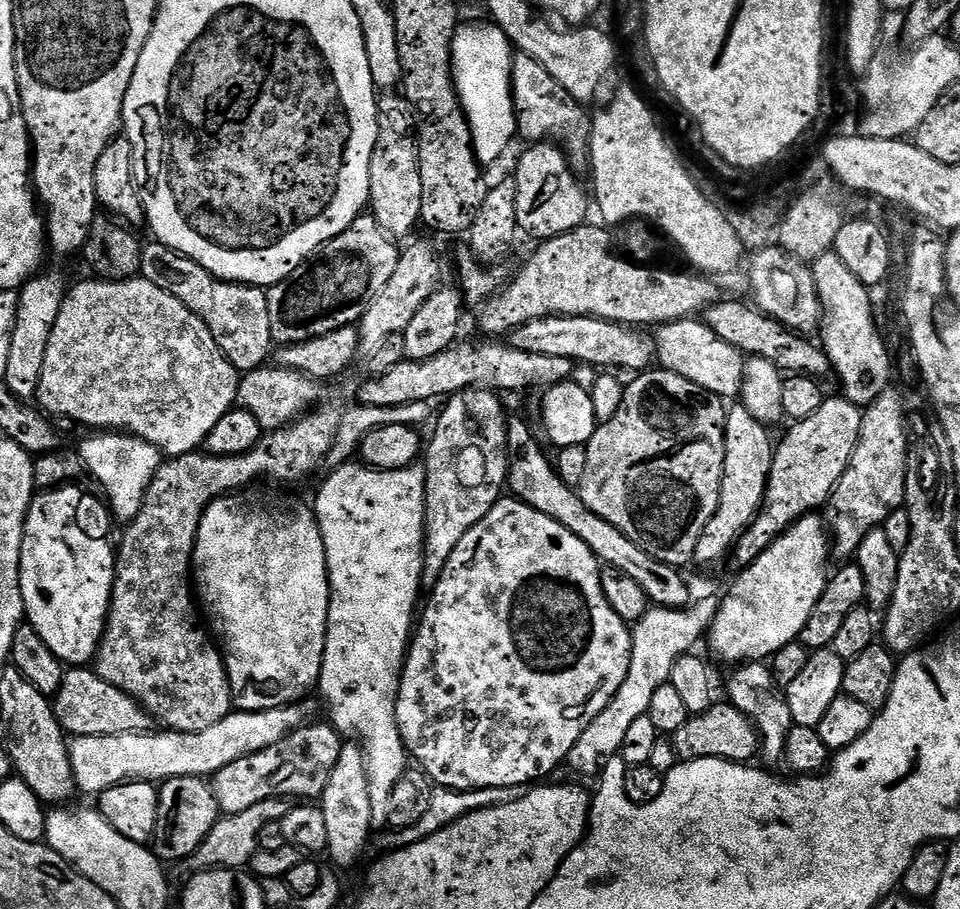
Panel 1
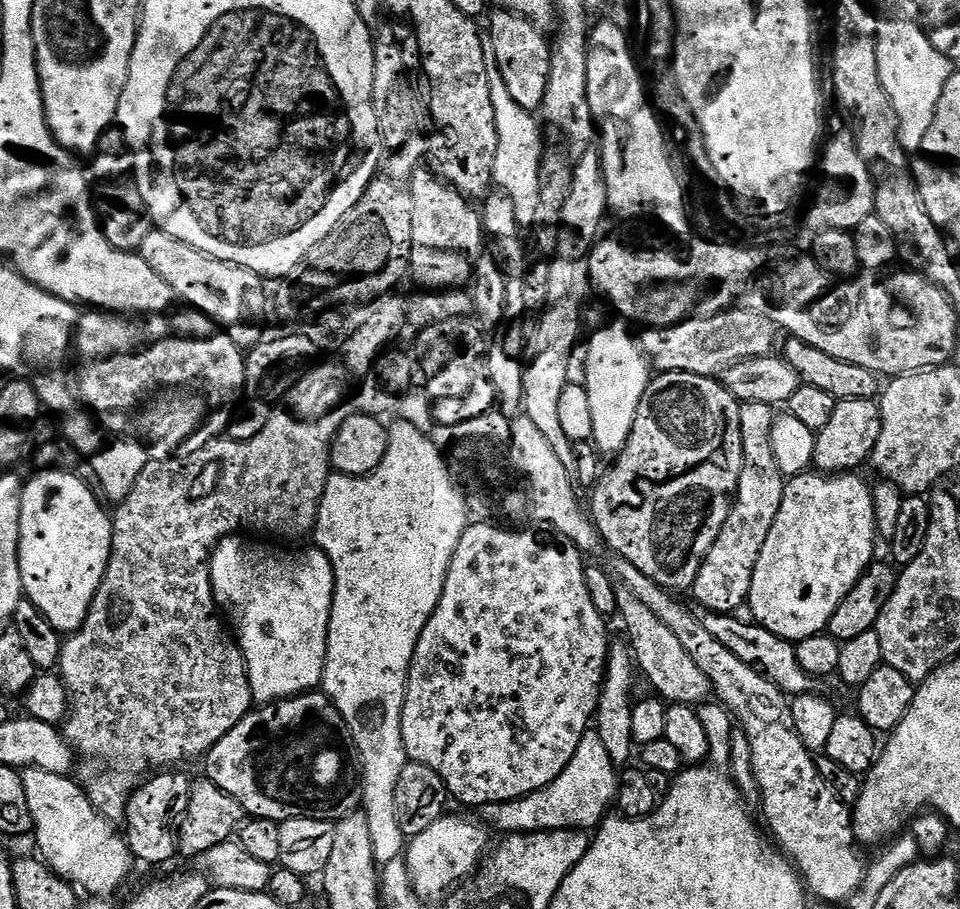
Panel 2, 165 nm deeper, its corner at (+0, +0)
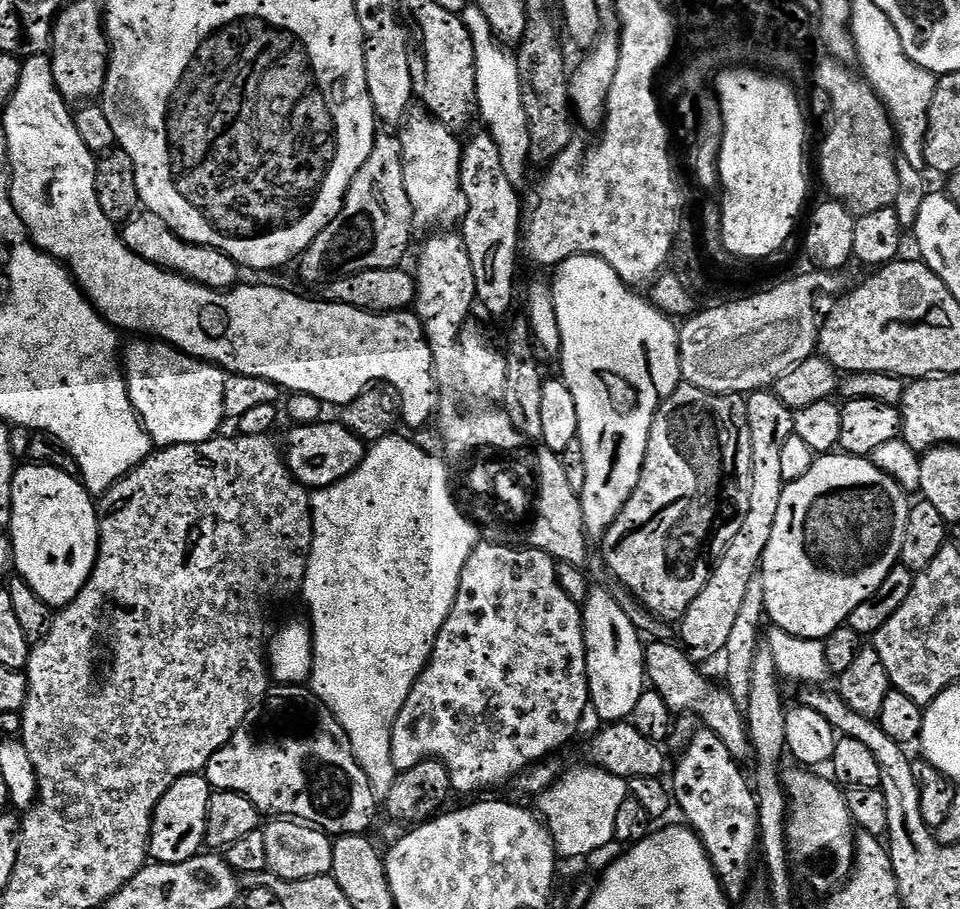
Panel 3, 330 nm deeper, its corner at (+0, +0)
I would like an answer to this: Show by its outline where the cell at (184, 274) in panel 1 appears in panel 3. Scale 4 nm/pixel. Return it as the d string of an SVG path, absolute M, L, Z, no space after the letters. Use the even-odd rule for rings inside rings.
M141 210L135 216L125 220L122 225L122 235L124 245L134 254L138 254L154 266L165 268L167 272L174 272L177 276L193 280L195 284L201 284L207 288L227 290L237 287L238 281L241 279L241 277L239 278L241 269L236 261L231 260L225 252L183 240L166 221L158 218L158 214L153 212Z

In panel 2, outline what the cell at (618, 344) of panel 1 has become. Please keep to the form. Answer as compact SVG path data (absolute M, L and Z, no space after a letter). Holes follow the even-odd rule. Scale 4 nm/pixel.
M738 307L729 308L716 316L683 320L682 323L670 324L667 328L648 326L641 332L644 333L639 333L638 343L649 365L657 373L685 372L716 378L738 362L773 355L778 348L776 324L762 314L754 314Z

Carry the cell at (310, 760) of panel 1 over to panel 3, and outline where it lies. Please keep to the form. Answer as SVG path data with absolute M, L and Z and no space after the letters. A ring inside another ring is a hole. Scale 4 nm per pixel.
M272 686L268 689L268 695L256 705L248 714L247 720L238 726L238 730L230 738L222 750L218 750L208 760L208 765L204 767L203 776L208 779L217 792L236 792L247 798L261 814L273 812L271 815L276 818L291 818L293 821L303 822L306 825L315 826L324 833L333 837L349 836L350 834L364 834L369 831L368 827L376 820L376 808L378 812L378 796L370 786L362 766L354 758L354 750L350 746L350 738L346 730L336 720L336 716L313 692L304 686Z

